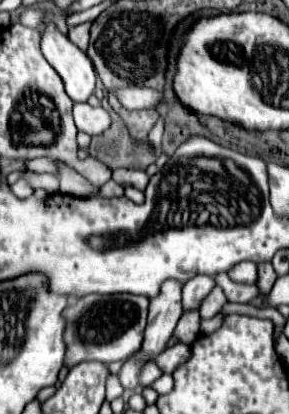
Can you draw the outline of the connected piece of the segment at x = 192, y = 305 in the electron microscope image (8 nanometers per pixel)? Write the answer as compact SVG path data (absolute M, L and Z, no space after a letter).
M196 277L192 281L188 281L188 285L184 285L182 289L182 309L184 311L198 311L202 299L214 289L214 279L212 277Z

